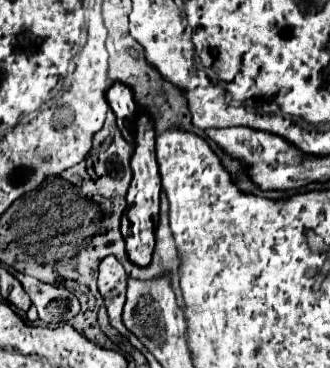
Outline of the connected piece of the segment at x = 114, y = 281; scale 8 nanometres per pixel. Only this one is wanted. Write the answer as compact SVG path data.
M105 256L99 264L99 292L105 300L105 308L109 312L109 320L113 326L129 340L135 342L137 338L121 324L121 310L125 302L125 288L127 288L127 272L121 262L113 256Z

